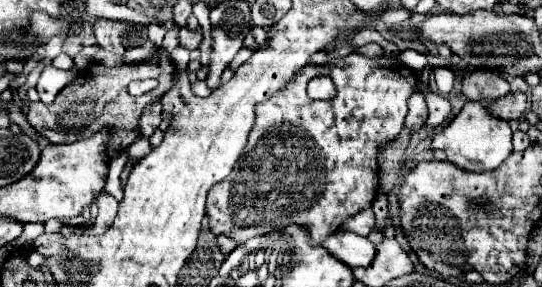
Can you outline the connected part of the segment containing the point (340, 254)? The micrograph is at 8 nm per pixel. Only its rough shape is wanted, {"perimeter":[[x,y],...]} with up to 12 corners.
{"perimeter":[[353,232],[331,234],[329,254],[351,268],[369,266],[375,244]]}

